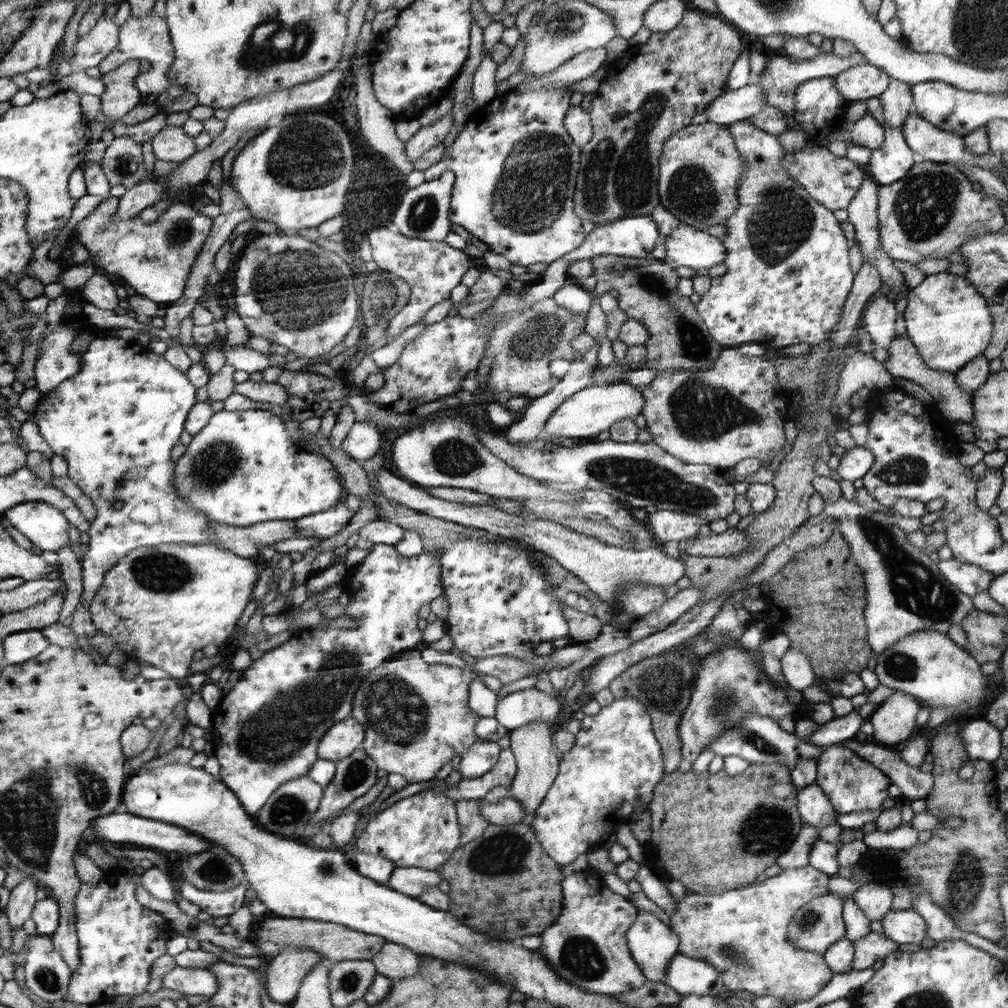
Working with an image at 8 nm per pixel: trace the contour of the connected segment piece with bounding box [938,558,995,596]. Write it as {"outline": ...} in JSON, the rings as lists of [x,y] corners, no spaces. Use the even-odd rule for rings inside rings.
{"outline":[[[954,558],[940,560],[939,568],[949,583],[955,584],[964,594],[974,596],[989,589],[995,574],[979,566],[960,562]]]}

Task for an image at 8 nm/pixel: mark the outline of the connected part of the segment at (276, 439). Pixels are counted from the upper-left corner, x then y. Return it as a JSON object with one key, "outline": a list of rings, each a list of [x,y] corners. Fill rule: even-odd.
{"outline":[[[222,409],[215,412],[198,434],[192,438],[192,442],[186,446],[186,452],[175,460],[174,485],[175,491],[180,498],[187,500],[189,506],[201,510],[210,520],[220,524],[227,524],[235,527],[247,527],[258,522],[266,522],[273,520],[291,520],[302,519],[305,516],[315,515],[316,513],[330,510],[335,504],[340,502],[340,490],[342,484],[334,478],[334,470],[332,470],[332,461],[322,455],[316,455],[305,450],[302,445],[293,442],[288,435],[288,430],[282,418],[274,415],[270,410],[248,409],[242,411],[228,411]]]}

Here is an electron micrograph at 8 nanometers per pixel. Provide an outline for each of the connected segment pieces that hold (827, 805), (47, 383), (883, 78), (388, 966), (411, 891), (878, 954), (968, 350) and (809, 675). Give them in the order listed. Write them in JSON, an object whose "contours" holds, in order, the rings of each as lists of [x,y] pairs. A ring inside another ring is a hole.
{"contours":[[[[816,784],[799,789],[798,811],[803,824],[814,828],[820,829],[837,823],[838,813],[834,810],[830,799]]],[[[62,322],[48,337],[40,339],[42,354],[35,362],[34,380],[40,393],[48,392],[68,380],[81,369],[79,356],[70,351],[76,337],[73,330]]],[[[868,62],[853,66],[834,78],[837,89],[849,103],[880,96],[892,79],[890,74]]],[[[387,941],[371,961],[375,964],[378,974],[387,976],[390,980],[400,980],[412,978],[419,973],[421,958],[409,948]]],[[[396,867],[387,885],[418,899],[429,888],[439,888],[441,882],[443,882],[443,876],[438,871],[416,867]]],[[[871,932],[860,940],[855,940],[854,958],[851,970],[866,970],[876,960],[884,959],[892,951],[896,951],[898,943],[890,940],[884,933]]],[[[948,271],[927,275],[924,280],[908,291],[907,308],[903,311],[905,334],[914,343],[922,360],[932,369],[957,373],[965,364],[978,358],[991,343],[993,318],[988,302],[976,291],[964,276]]],[[[788,649],[784,652],[781,663],[784,679],[792,689],[802,692],[817,682],[814,670],[804,652]]]]}

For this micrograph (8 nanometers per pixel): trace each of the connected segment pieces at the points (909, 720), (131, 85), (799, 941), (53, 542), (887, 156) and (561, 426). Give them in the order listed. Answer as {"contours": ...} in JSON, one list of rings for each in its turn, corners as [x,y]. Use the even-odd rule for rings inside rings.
{"contours":[[[[893,690],[868,720],[874,728],[874,740],[878,745],[893,747],[911,739],[919,731],[916,716],[921,708],[919,698]]],[[[130,59],[122,66],[102,75],[105,91],[100,98],[103,113],[107,118],[106,129],[111,128],[111,120],[121,120],[127,112],[141,104],[140,93],[134,82],[140,67],[139,59]]],[[[830,891],[824,896],[818,896],[800,907],[792,916],[787,928],[787,941],[800,950],[824,955],[838,940],[847,934],[847,924],[843,920],[843,903],[845,900],[834,896]]],[[[45,502],[22,503],[15,505],[3,515],[10,520],[14,528],[17,528],[34,546],[42,551],[58,552],[67,544],[72,543],[68,537],[70,521],[63,512],[60,512],[60,509],[54,508],[51,504]]],[[[886,125],[883,146],[872,151],[870,161],[863,168],[876,184],[890,185],[897,180],[906,178],[916,161],[915,152],[906,144],[901,127],[890,128]]],[[[628,382],[592,384],[590,387],[583,388],[580,392],[573,394],[554,411],[539,438],[549,441],[550,436],[566,436],[566,438],[573,440],[582,440],[597,436],[600,432],[609,430],[612,424],[616,424],[620,420],[634,419],[644,411],[644,406],[645,398],[642,390]]]]}

